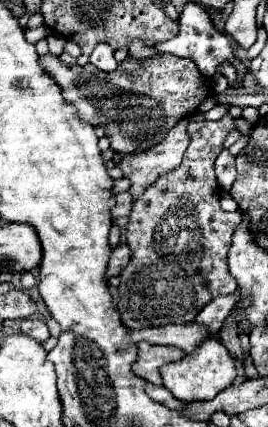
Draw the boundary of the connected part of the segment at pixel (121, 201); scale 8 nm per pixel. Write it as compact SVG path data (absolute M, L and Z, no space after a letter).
M126 191L126 193L116 193L114 195L114 199L116 199L116 205L112 207L112 219L116 221L118 217L126 217L128 213L130 213L130 209L132 209L132 197L130 197L130 193Z

